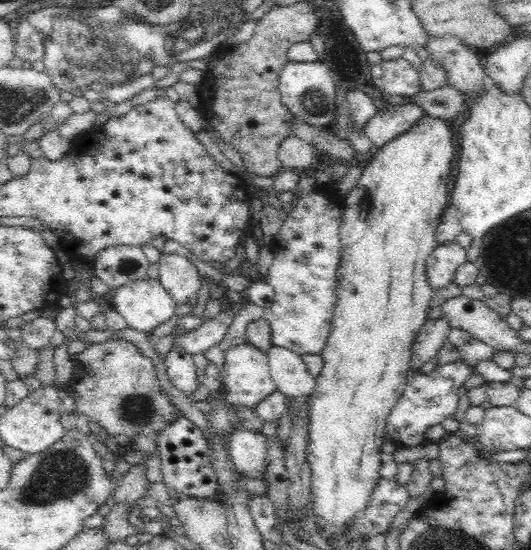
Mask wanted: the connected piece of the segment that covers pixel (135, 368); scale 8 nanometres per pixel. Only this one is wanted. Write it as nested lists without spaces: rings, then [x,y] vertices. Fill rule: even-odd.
[[[109,339],[107,342],[91,344],[78,354],[71,355],[73,365],[72,378],[67,394],[76,403],[75,412],[86,416],[88,422],[95,422],[110,436],[122,435],[132,442],[135,436],[144,435],[156,438],[157,431],[163,431],[184,414],[172,402],[167,393],[162,390],[154,371],[154,364],[149,357],[138,352],[136,345],[124,339]]]

